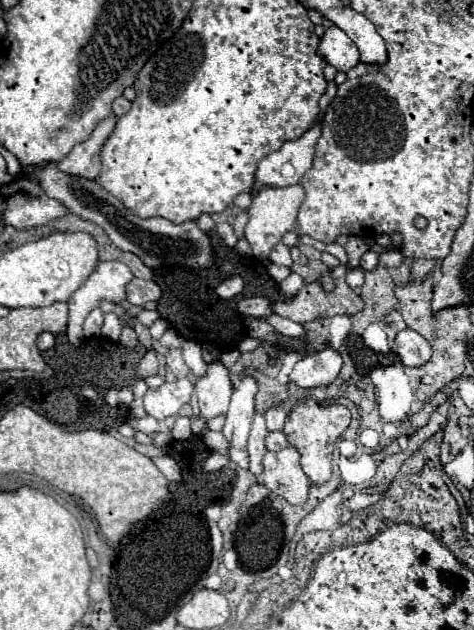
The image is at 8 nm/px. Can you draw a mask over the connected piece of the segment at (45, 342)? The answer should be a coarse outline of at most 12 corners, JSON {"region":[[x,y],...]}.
{"region":[[42,331],[36,339],[40,351],[56,345],[56,335]]}

